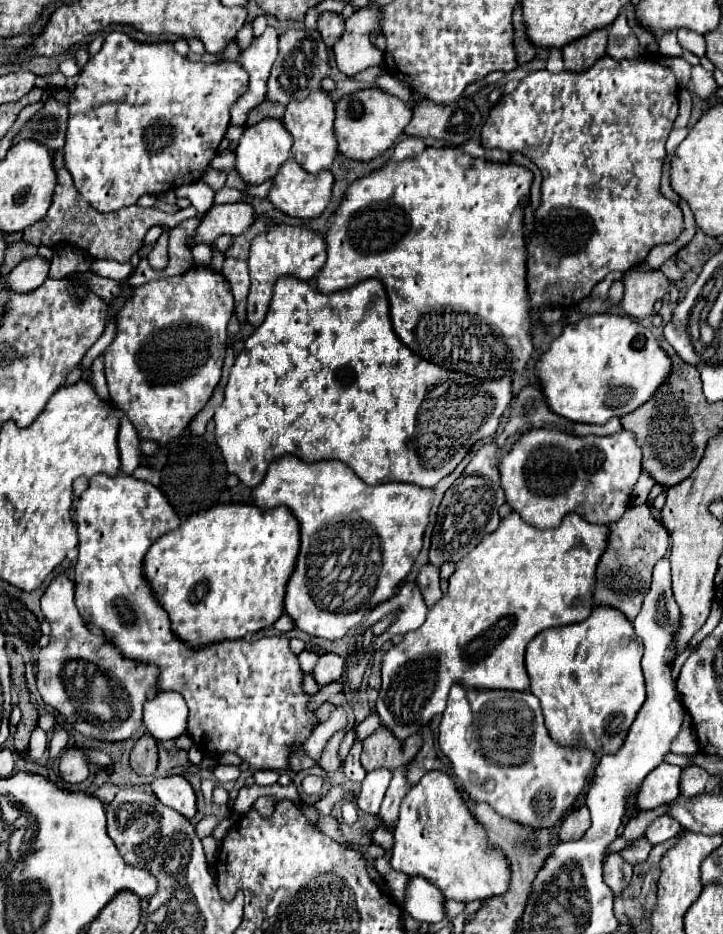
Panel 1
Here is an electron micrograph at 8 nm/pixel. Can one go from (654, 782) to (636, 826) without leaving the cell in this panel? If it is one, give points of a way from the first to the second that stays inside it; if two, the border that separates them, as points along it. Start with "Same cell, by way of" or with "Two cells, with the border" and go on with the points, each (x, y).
Two cells, with the border (637, 810), (650, 811), (651, 809), (656, 809), (657, 807), (664, 805), (665, 803), (670, 804)

